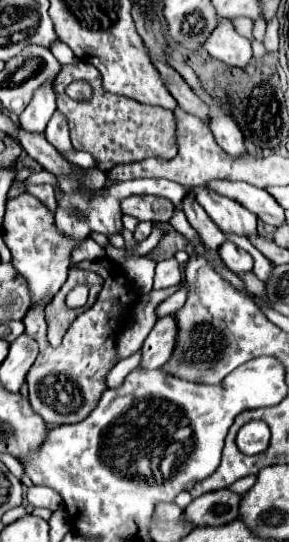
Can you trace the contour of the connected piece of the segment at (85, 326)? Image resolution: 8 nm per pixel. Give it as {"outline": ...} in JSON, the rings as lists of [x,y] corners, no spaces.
{"outline":[[[109,257],[97,261],[81,261],[77,267],[99,273],[105,283],[95,301],[95,307],[89,307],[73,321],[59,347],[51,347],[45,339],[47,325],[41,305],[29,309],[23,319],[25,335],[33,337],[39,343],[39,355],[27,373],[29,403],[47,425],[79,423],[95,409],[103,391],[107,389],[105,375],[115,365],[115,339],[127,325],[137,301],[133,283],[127,279],[125,271]]]}

